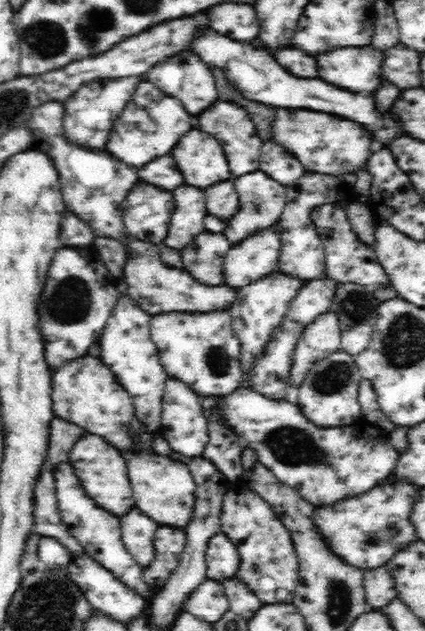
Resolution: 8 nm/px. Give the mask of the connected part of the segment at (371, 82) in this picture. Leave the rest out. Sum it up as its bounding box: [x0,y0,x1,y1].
[318,47,384,93]

